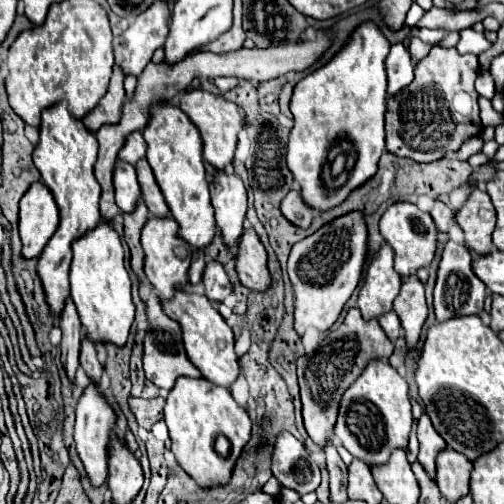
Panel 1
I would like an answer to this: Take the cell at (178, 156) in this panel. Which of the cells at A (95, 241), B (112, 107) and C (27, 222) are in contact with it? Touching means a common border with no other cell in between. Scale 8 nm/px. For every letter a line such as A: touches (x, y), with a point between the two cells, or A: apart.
A: apart
B: apart
C: apart

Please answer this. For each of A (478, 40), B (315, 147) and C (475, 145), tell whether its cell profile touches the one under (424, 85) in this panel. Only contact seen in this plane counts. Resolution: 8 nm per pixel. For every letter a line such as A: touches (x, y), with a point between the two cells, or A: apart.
A: touches (465, 53)
B: touches (384, 122)
C: touches (465, 141)

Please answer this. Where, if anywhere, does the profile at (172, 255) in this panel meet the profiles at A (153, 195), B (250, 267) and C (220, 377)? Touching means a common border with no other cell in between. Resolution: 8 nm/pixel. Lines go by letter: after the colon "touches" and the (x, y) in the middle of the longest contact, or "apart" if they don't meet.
A: touches (159, 216)
B: apart
C: touches (172, 296)

